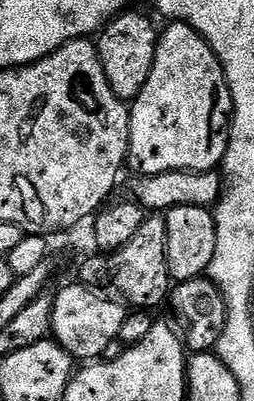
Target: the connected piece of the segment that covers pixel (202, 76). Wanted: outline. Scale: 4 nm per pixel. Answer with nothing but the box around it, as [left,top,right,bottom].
[129,22,234,176]

